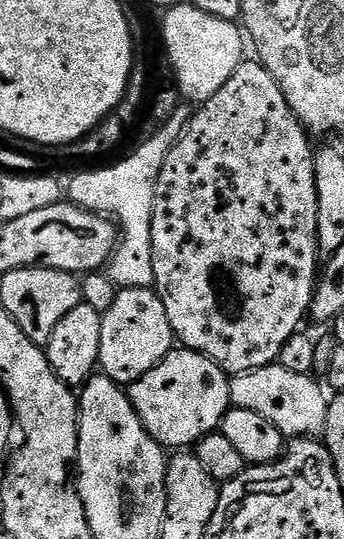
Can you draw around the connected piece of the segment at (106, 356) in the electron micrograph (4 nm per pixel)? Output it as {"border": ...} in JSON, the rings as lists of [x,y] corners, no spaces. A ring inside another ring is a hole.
{"border":[[[145,286],[119,289],[107,306],[102,315],[98,366],[113,382],[129,384],[156,369],[175,349],[174,329],[161,298]]]}

